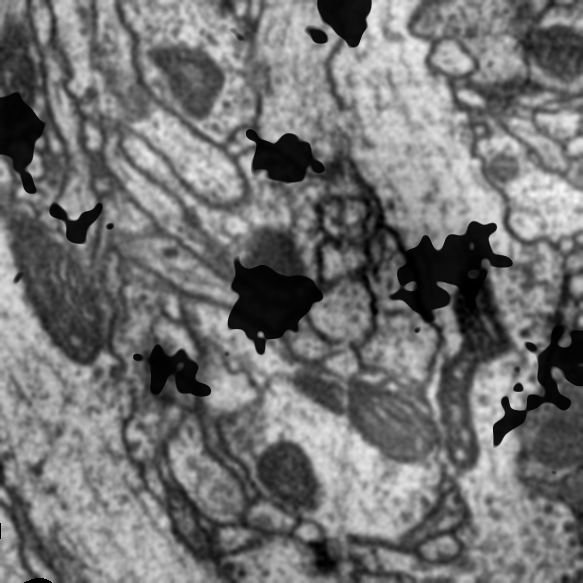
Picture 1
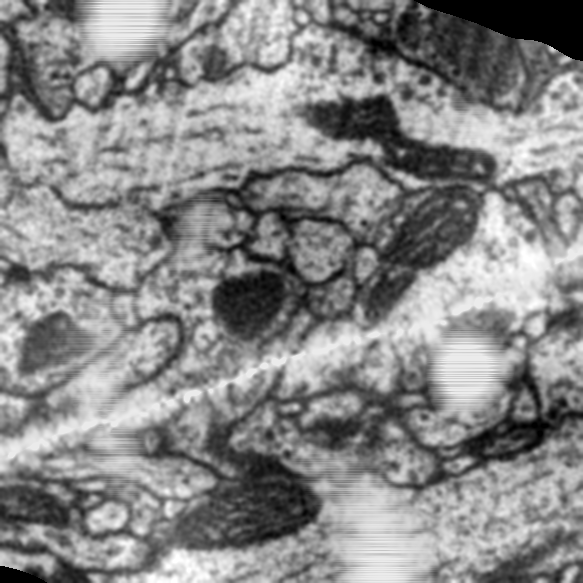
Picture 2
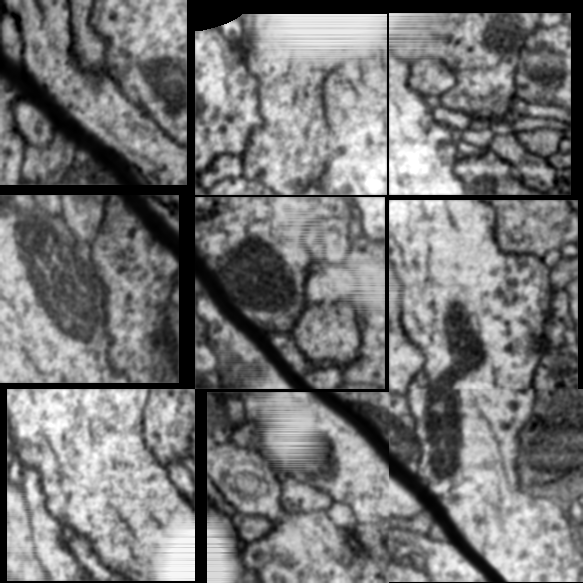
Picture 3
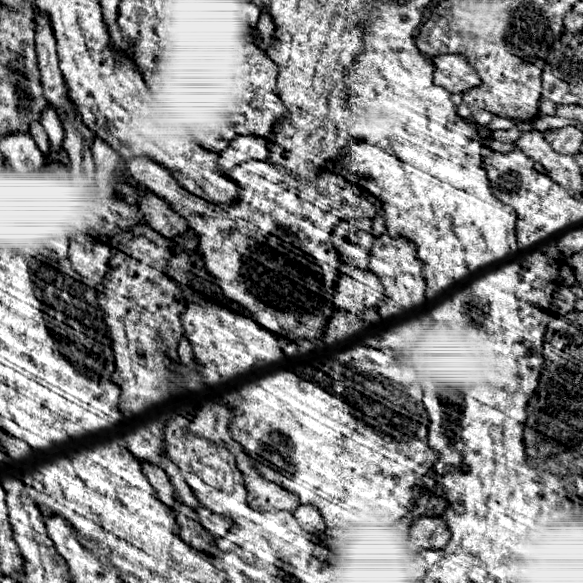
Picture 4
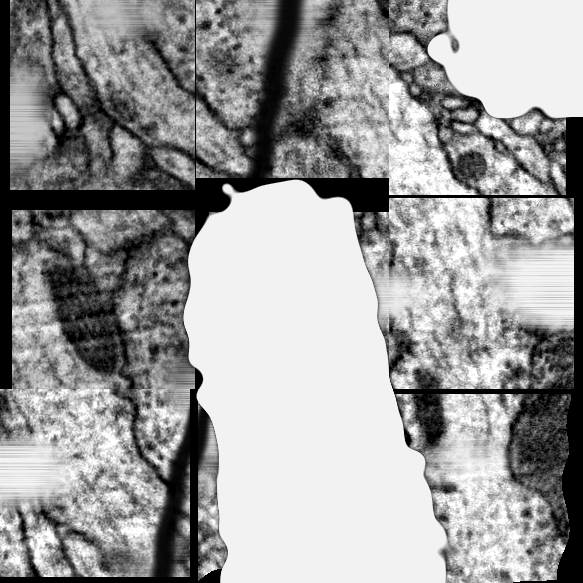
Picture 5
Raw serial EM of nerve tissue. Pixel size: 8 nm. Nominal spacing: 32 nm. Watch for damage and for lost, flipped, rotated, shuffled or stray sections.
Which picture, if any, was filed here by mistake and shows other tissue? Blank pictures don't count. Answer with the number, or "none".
none

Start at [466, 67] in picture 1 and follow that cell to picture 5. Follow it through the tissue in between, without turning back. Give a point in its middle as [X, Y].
[404, 52]

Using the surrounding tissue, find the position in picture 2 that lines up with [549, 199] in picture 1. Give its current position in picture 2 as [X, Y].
[254, 23]

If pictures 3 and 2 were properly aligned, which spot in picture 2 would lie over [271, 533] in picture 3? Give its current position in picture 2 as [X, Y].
[534, 394]

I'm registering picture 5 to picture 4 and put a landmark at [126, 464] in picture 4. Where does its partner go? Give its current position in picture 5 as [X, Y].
[153, 487]

